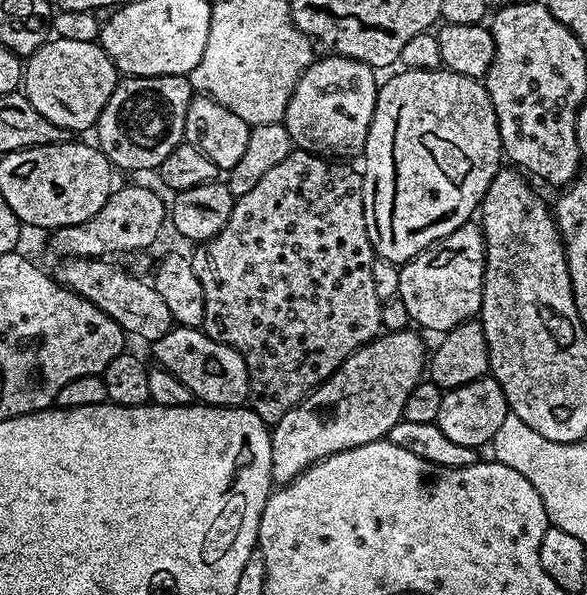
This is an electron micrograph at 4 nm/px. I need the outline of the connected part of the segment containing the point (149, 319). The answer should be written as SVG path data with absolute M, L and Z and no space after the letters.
M67 258L62 261L63 265L53 272L56 280L65 288L70 288L72 292L83 296L89 302L96 304L113 322L117 322L123 327L124 333L140 336L146 342L154 342L162 338L163 335L173 326L169 306L165 306L165 301L161 299L161 294L157 294L154 283L138 280L135 276L130 276L127 272L122 272L119 268L114 268L114 263L106 259L81 260L78 258Z

